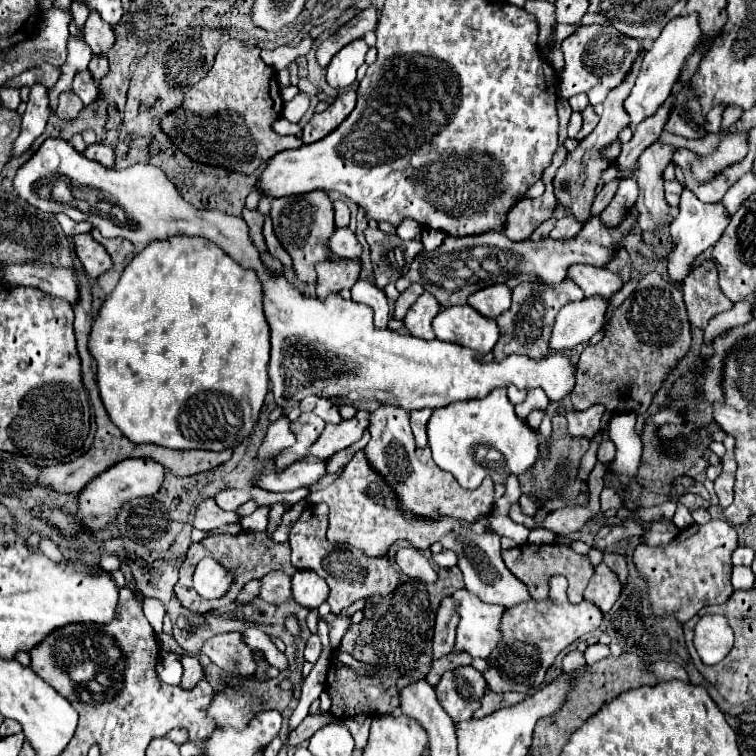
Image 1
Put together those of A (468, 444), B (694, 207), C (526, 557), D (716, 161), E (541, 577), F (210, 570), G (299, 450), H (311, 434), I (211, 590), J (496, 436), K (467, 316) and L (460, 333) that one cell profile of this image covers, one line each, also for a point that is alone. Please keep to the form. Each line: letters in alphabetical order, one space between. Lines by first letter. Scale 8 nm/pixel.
A J
B
C E
D
F I
G H
K L

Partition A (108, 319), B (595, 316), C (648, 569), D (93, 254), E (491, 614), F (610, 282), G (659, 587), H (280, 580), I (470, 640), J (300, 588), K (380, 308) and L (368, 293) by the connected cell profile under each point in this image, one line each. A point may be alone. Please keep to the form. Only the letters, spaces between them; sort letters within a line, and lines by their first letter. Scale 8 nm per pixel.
A
B
C G
D
E I
F
H
J
K L

